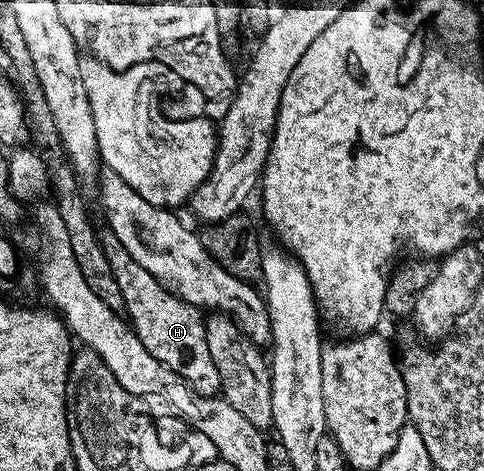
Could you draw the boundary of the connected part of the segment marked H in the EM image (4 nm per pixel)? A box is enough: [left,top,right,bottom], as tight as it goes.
[102,236,220,396]

